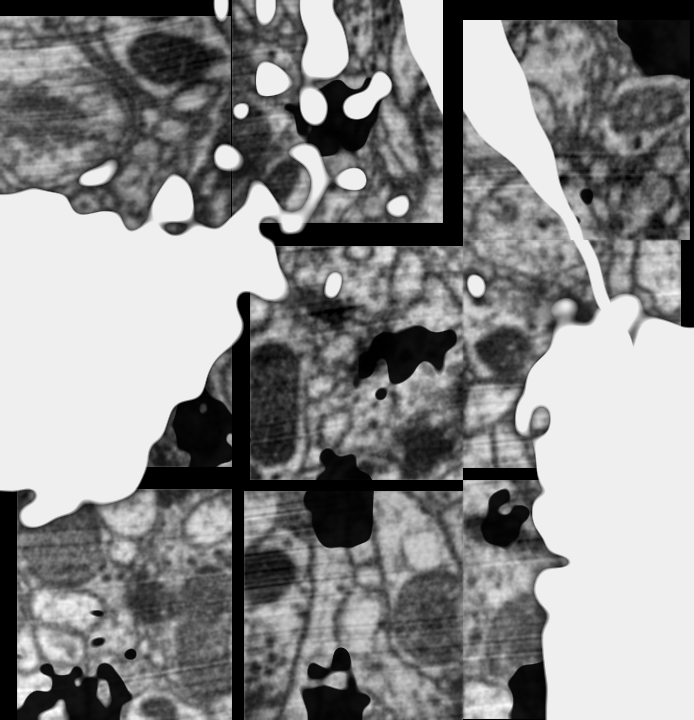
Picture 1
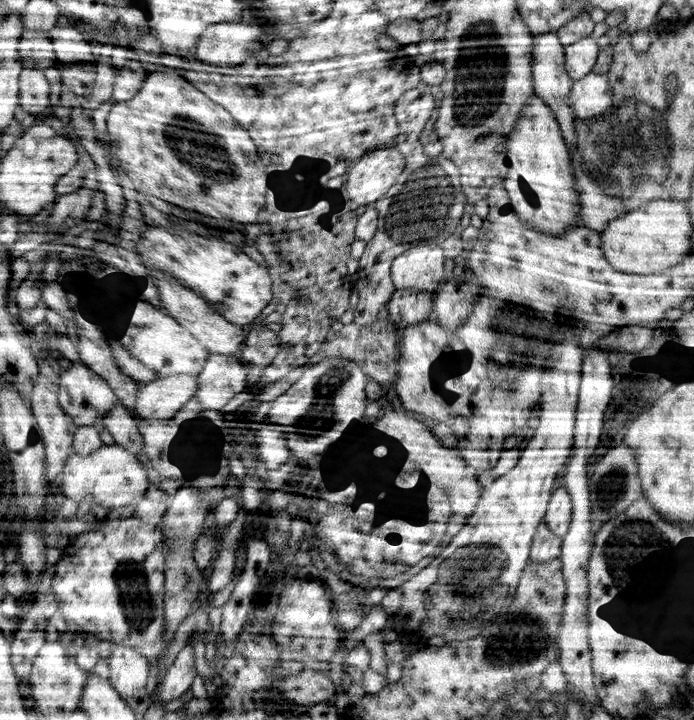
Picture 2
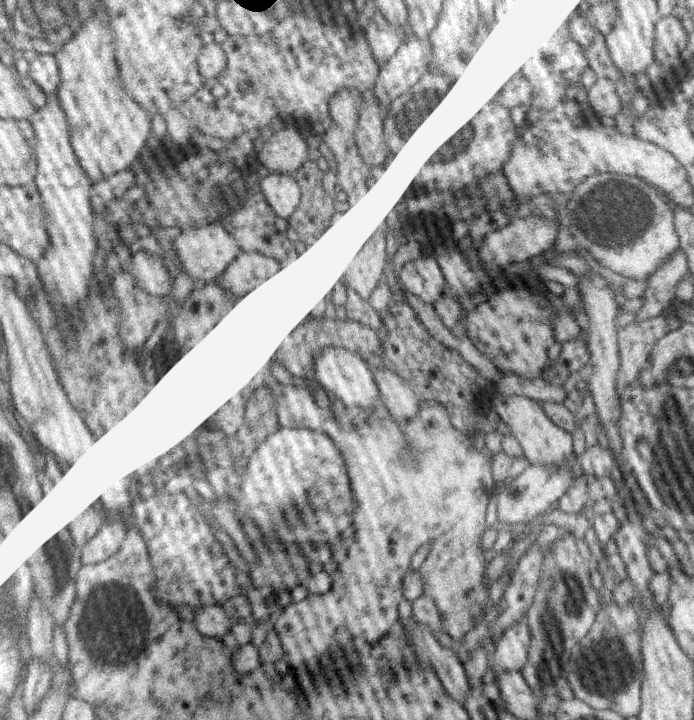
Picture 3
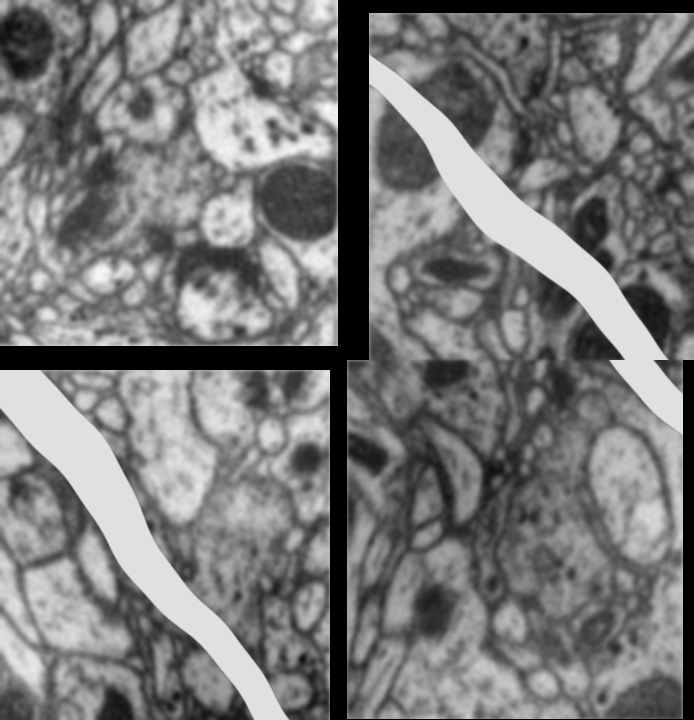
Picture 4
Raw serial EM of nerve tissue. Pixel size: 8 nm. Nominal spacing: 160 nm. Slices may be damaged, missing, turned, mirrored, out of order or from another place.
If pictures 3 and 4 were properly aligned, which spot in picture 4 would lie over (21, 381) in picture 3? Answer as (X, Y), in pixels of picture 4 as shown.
(399, 395)

